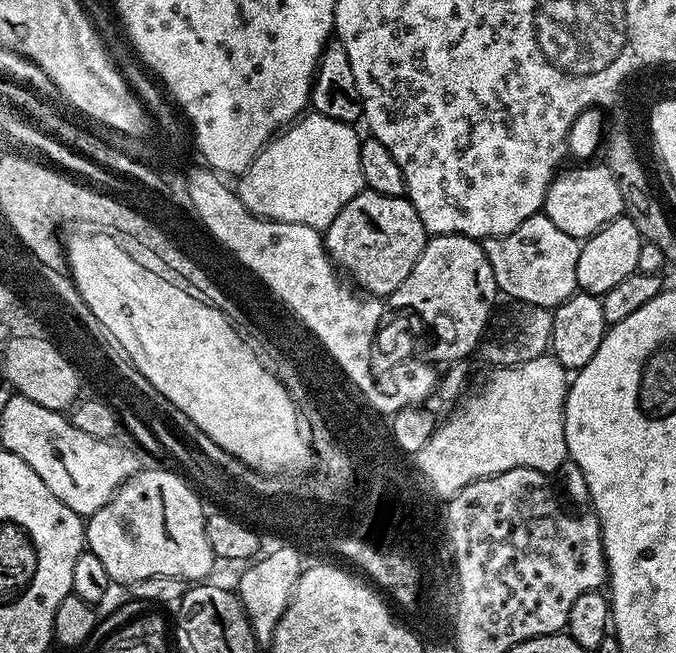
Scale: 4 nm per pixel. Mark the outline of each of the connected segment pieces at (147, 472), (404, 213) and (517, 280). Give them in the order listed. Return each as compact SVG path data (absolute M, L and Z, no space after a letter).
M152 466L156 468L141 467L135 474L129 478L119 490L110 498L110 502L106 502L106 506L102 506L102 510L98 510L93 516L87 517L86 520L86 548L87 551L94 553L98 558L98 562L102 566L106 566L106 574L110 574L110 578L117 585L125 584L131 586L142 582L146 578L154 578L155 576L179 576L185 582L204 582L209 579L208 576L212 572L212 564L217 563L216 555L212 552L210 542L206 538L206 511L204 512L204 504L196 497L197 489L193 487L189 481L184 480L179 472L169 470L164 466Z
M367 190L350 198L350 202L342 206L338 218L323 229L322 235L324 249L337 269L348 271L357 289L377 298L391 296L402 282L406 282L406 274L414 270L430 239L422 226L422 218L418 218L418 210L414 210L407 195L383 196Z
M542 214L526 218L518 230L505 236L489 236L483 245L497 289L512 300L521 300L521 305L555 310L576 295L581 241L558 230L550 218Z

